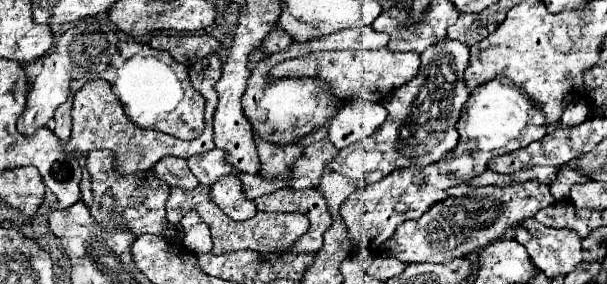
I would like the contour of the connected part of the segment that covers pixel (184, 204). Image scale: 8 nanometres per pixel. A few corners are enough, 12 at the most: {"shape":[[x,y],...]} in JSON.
{"shape":[[210,187],[170,189],[166,217],[198,211],[214,255],[292,251],[308,231],[302,213],[258,211],[232,221]]}

